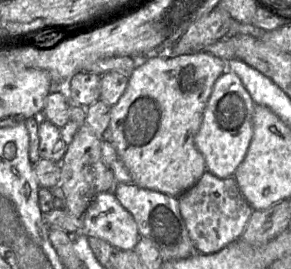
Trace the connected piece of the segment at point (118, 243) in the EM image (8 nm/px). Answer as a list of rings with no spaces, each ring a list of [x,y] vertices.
[[[113,190],[98,194],[87,208],[83,218],[84,234],[106,241],[118,250],[133,250],[140,239],[136,222],[116,198]]]

